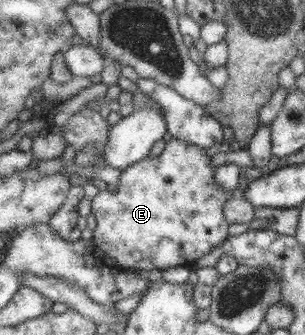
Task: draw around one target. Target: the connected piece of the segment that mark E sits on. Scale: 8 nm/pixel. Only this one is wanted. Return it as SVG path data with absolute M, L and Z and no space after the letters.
M170 138L169 141L165 143L165 146L158 156L146 156L140 161L125 167L121 170L116 185L113 188L99 189L97 194L90 200L91 203L91 213L95 219L95 227L92 230L91 240L94 242L96 247L104 252L108 257L114 259L118 267L125 270L140 270L140 271L152 271L152 269L159 269L161 272L172 266L184 266L185 264L194 263L199 257L207 254L212 248L218 247L228 235L228 223L224 219L223 205L229 199L236 197L236 188L230 191L222 191L214 184L215 168L210 166L210 157L206 155L206 150L204 148L190 145L188 142Z

